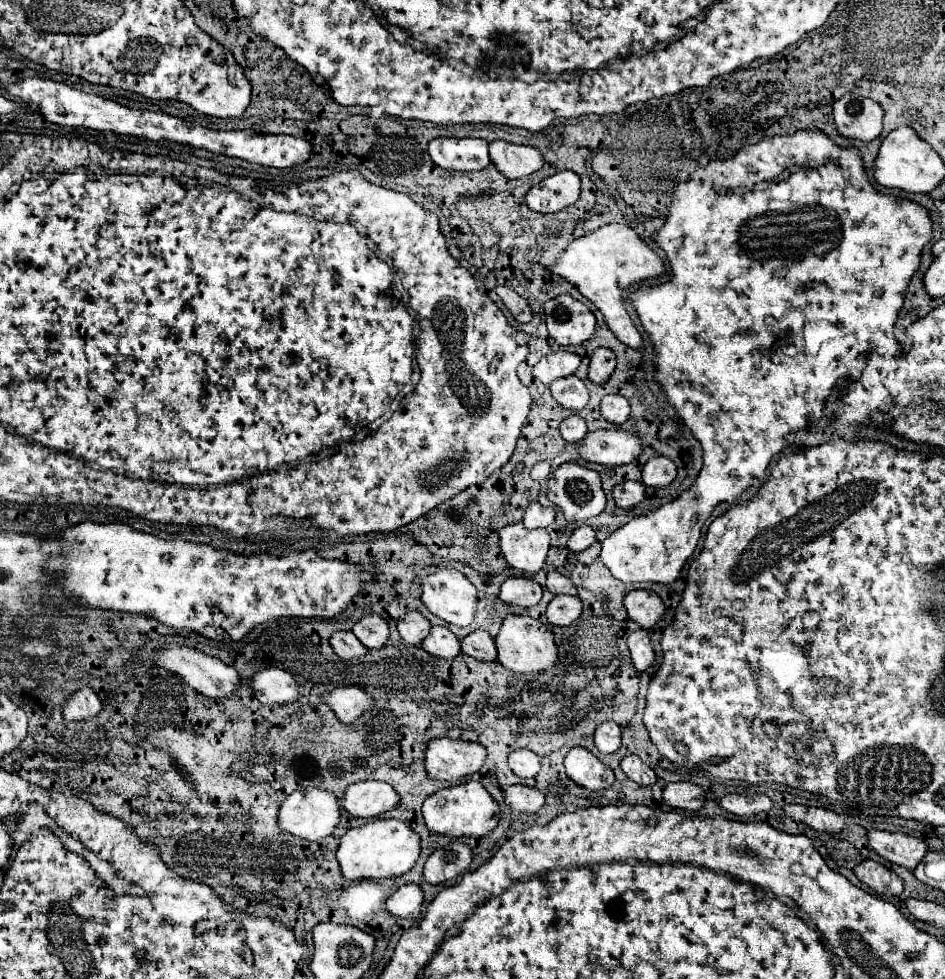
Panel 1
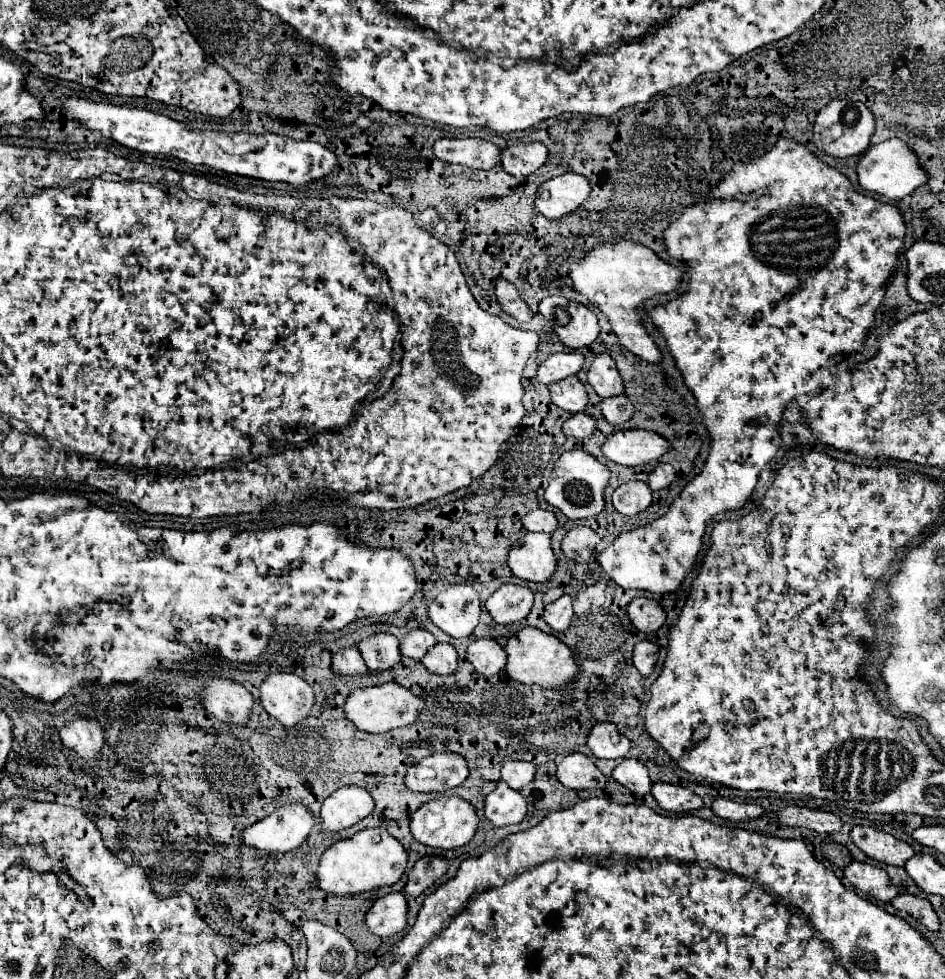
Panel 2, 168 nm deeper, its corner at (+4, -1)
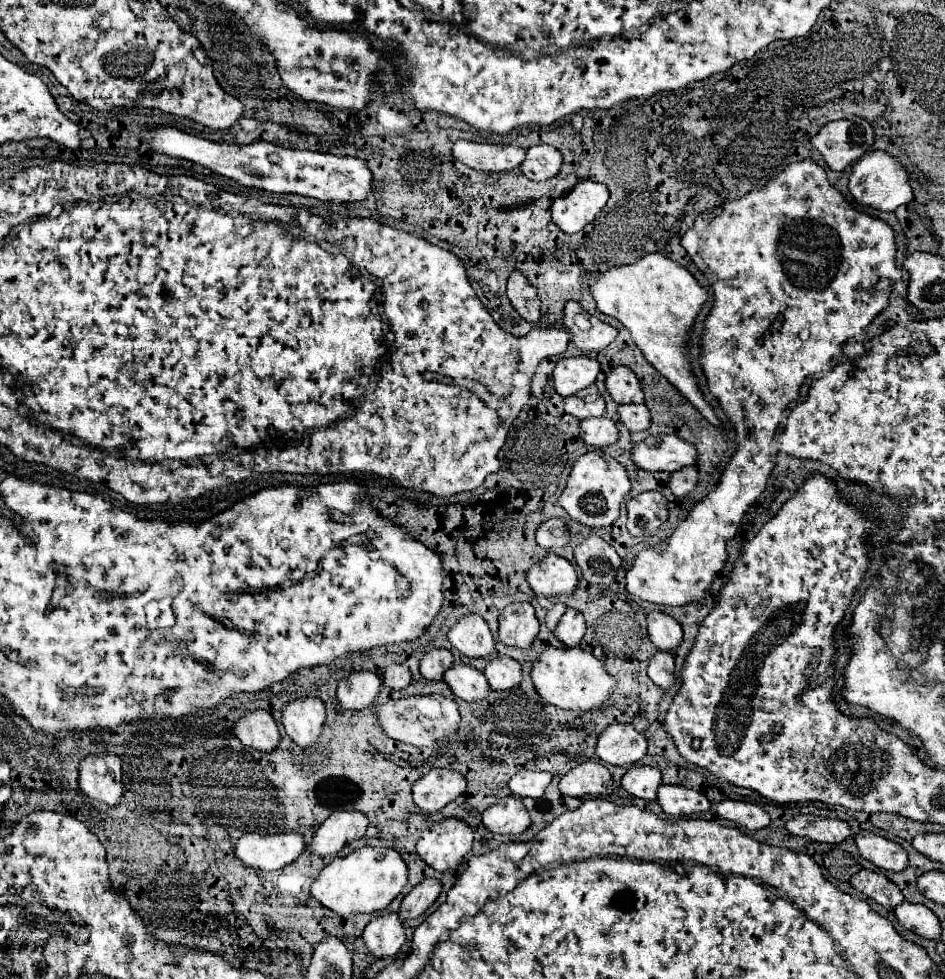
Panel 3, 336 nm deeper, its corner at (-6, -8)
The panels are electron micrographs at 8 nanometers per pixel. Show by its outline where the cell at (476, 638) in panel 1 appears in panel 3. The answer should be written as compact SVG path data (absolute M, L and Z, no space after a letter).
M494 657L494 659L490 659L486 663L484 675L486 675L488 683L490 683L490 689L494 689L494 691L512 689L522 679L520 663L514 661L512 657Z

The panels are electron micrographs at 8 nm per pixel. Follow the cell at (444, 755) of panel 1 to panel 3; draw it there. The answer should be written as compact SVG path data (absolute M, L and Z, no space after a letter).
M432 769L426 775L422 775L414 787L414 803L426 811L426 813L436 813L462 793L466 793L468 781L462 773L452 771L452 769Z

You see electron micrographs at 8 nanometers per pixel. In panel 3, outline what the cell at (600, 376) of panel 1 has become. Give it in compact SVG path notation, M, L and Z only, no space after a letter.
M614 367L606 375L606 389L618 405L622 405L622 403L644 403L642 387L640 387L636 375L628 367Z

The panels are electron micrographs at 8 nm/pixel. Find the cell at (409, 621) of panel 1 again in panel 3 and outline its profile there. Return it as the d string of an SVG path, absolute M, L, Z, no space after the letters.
M430 649L420 659L420 673L426 679L442 679L444 671L452 665L454 657L448 649Z

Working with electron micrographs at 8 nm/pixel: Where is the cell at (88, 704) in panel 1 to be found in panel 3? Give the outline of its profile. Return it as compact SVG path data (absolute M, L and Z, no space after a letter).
M114 753L88 755L80 761L80 789L106 803L116 805L122 795L122 769L120 757Z

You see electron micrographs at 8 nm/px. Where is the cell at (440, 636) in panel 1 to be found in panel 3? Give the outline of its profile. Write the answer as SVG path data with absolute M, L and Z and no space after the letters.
M452 663L452 667L444 673L444 681L454 691L454 695L464 701L478 701L490 693L484 673L468 663Z

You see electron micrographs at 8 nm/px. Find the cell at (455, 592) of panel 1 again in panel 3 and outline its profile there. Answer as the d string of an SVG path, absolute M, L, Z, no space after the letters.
M468 613L448 631L450 643L468 657L488 657L494 649L494 639L488 623L478 613Z

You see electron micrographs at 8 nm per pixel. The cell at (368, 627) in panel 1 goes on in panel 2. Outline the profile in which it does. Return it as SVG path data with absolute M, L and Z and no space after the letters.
M374 634L358 644L358 650L372 672L384 672L394 668L402 654L400 654L400 640L392 634Z

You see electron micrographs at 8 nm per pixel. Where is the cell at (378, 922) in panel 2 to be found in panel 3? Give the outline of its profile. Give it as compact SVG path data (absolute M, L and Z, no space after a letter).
M384 913L372 919L364 929L364 941L376 957L394 957L406 943L404 923L398 913Z

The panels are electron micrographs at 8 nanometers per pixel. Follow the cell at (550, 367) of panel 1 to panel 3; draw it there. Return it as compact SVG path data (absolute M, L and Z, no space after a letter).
M586 355L564 357L556 363L552 379L554 379L556 391L562 397L570 397L580 389L592 385L598 373L600 373L600 363L596 359L590 359Z

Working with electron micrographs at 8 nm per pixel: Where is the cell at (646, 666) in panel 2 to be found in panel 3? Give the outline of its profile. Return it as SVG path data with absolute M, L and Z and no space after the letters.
M658 651L656 655L652 655L648 665L648 677L660 689L668 689L674 683L674 657L666 651Z

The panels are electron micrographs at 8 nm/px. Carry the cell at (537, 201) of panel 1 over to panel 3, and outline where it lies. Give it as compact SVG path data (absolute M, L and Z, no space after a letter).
M578 181L566 195L556 197L550 213L552 221L564 233L578 233L602 211L608 201L608 189L602 183Z

